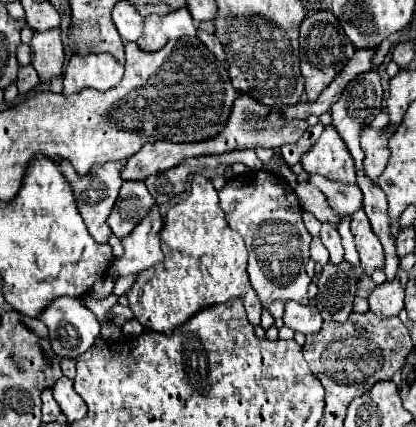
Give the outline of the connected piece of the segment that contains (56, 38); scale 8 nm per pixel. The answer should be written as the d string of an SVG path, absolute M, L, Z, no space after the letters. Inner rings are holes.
M58 27L48 31L34 31L30 47L32 47L32 65L42 81L48 81L50 77L62 73L64 47Z

